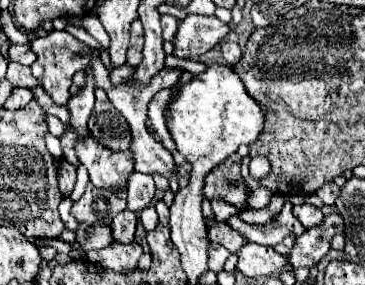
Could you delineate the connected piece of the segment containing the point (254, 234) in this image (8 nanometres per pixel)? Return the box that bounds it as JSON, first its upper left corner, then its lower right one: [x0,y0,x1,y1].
[228,201,306,245]

